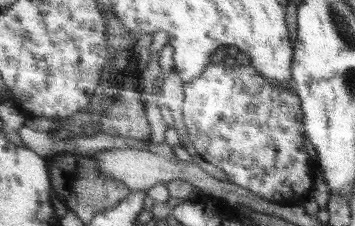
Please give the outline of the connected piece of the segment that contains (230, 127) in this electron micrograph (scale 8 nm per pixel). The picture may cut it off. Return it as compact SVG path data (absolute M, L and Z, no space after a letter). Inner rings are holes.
M224 62L208 64L198 78L183 84L183 122L187 138L194 145L196 153L212 165L220 168L230 182L251 191L268 201L292 201L292 205L304 205L302 197L312 189L312 171L306 167L308 153L302 151L304 139L304 115L301 99L295 92L293 83L277 86L264 77L252 63L249 65L227 65ZM262 147L280 147L280 151L260 151Z

